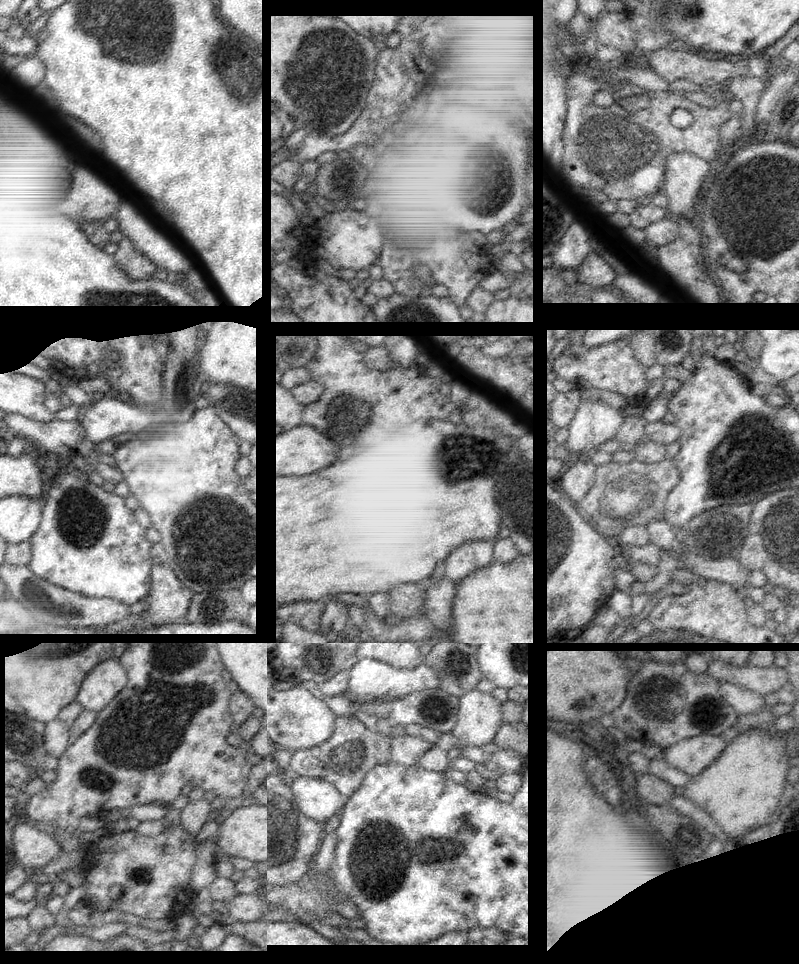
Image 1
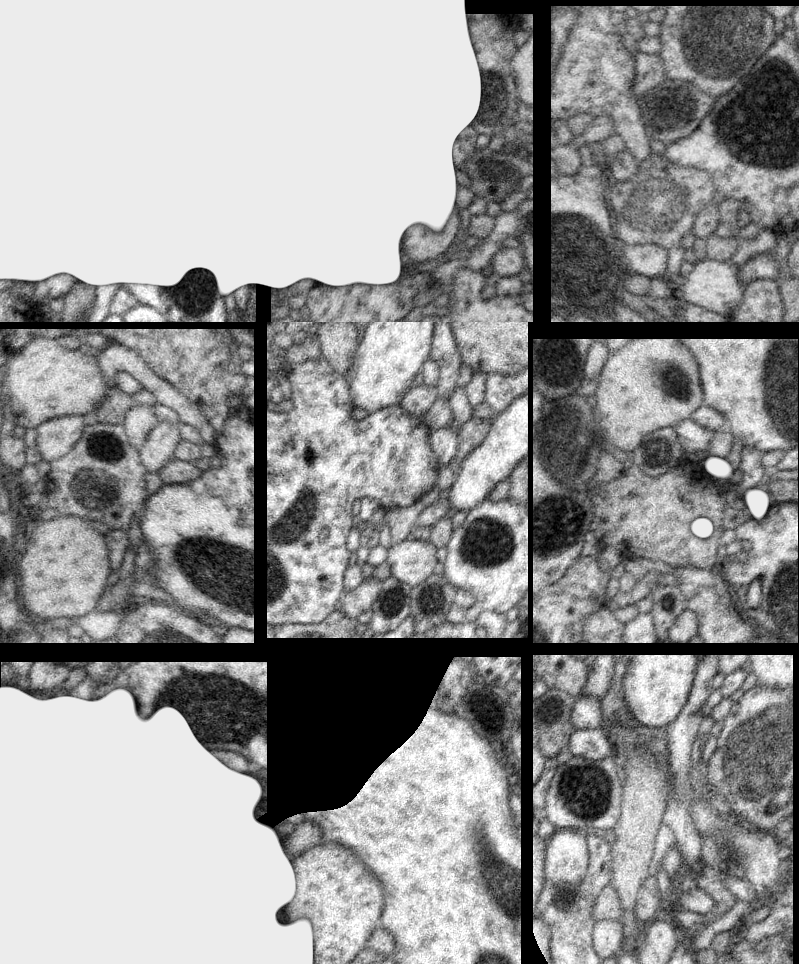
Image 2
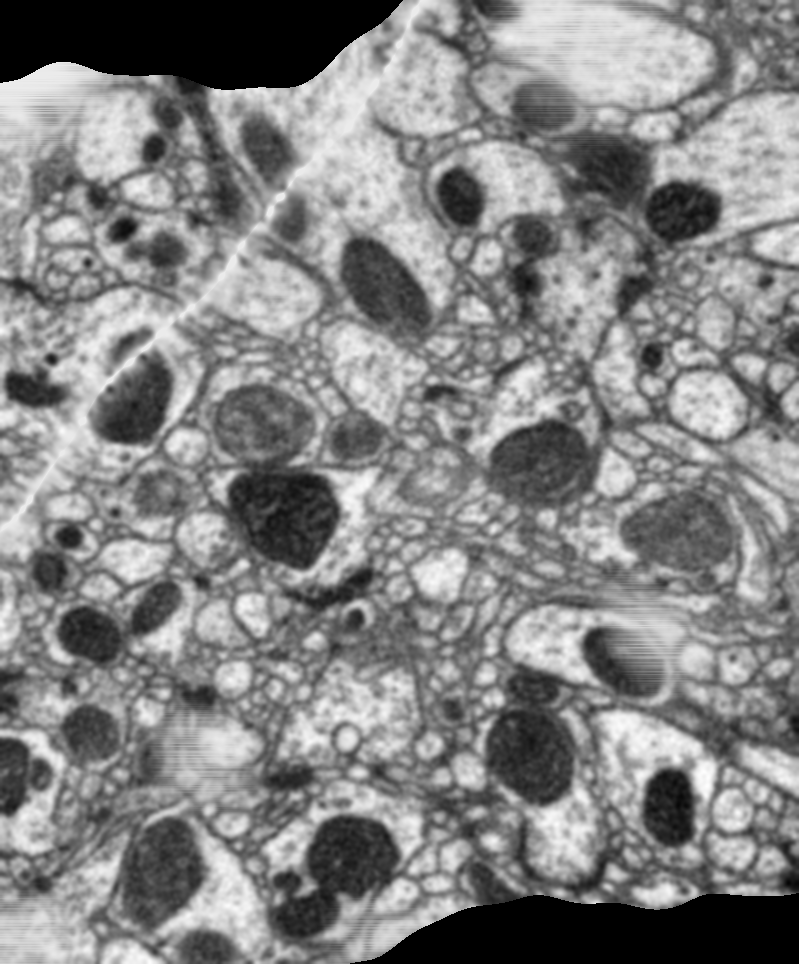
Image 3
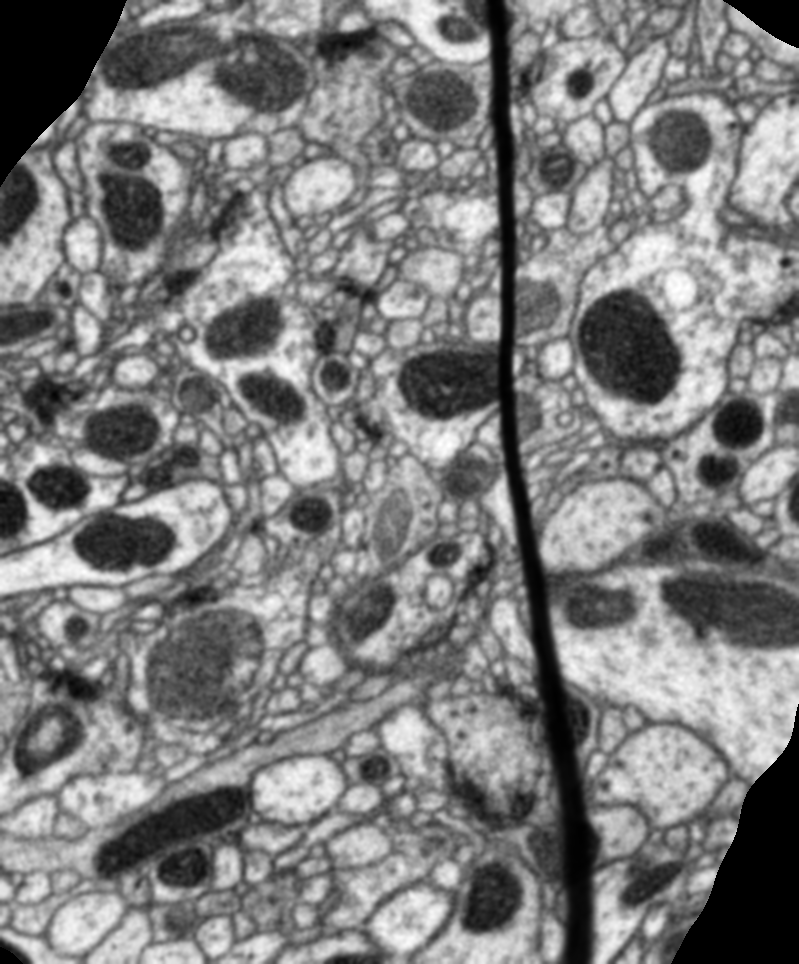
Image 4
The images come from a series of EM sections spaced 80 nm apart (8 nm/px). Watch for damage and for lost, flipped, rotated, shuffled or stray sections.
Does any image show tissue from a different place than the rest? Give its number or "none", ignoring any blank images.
none

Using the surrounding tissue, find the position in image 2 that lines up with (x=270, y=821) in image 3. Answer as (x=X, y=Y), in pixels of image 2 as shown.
(x=483, y=288)

